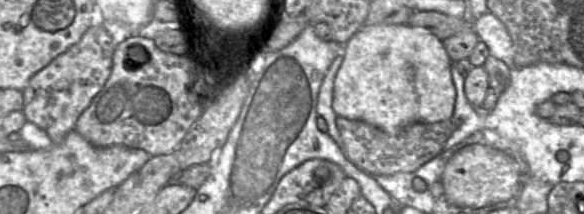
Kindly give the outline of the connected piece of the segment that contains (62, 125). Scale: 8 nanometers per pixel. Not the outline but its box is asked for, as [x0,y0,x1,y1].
[22,25,114,144]

